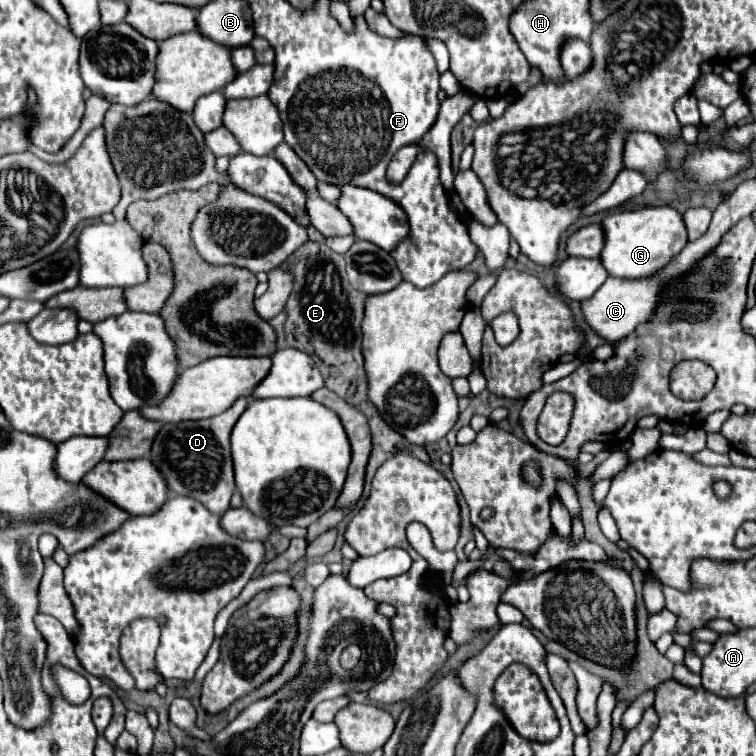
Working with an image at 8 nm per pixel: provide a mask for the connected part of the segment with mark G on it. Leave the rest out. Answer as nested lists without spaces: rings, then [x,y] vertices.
[[[641,207],[615,211],[601,221],[601,229],[605,245],[599,259],[607,273],[617,279],[649,279],[665,269],[671,259],[681,253],[683,243],[687,245],[687,229],[683,225],[683,217],[673,207]]]

